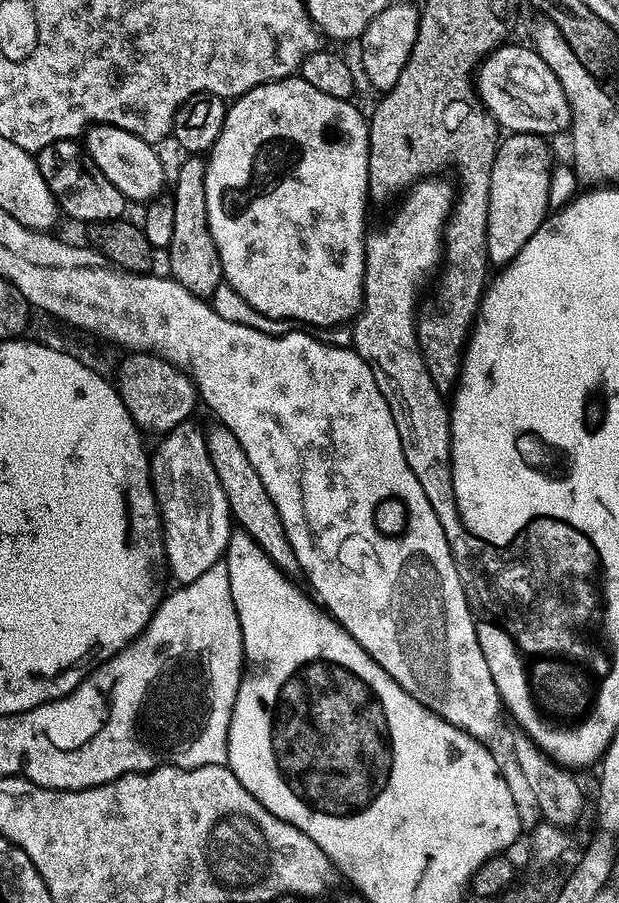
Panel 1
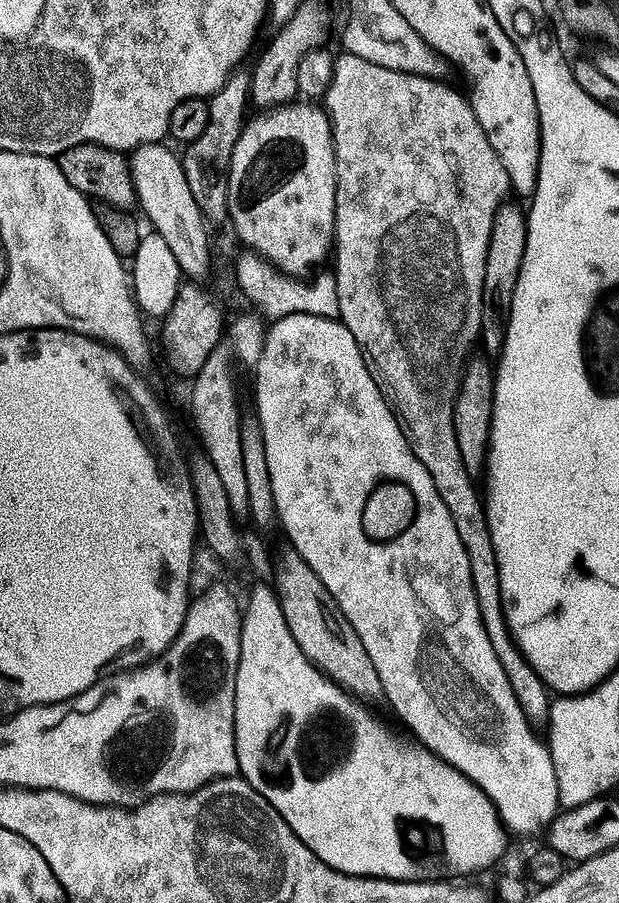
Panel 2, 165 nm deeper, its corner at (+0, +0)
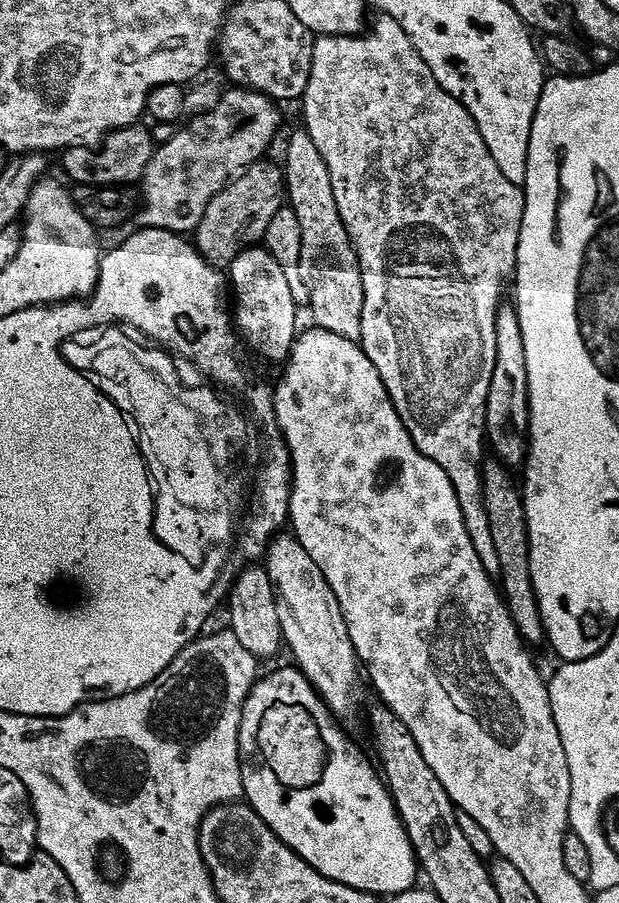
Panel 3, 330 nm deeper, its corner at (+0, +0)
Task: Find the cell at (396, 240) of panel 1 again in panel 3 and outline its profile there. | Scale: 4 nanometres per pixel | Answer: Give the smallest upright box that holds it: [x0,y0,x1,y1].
[302,14,524,578]

